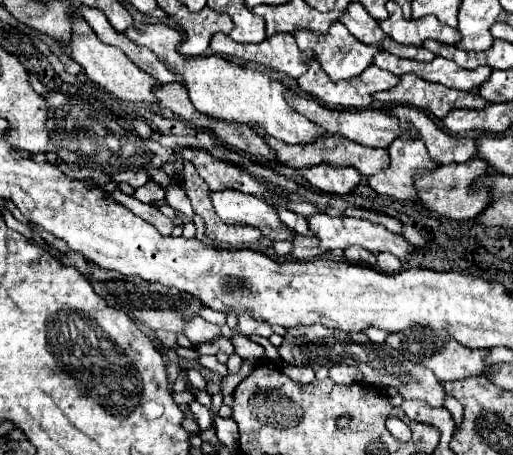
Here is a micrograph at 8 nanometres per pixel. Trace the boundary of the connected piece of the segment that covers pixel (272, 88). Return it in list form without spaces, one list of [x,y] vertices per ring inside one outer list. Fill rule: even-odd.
[[[142,24],[142,28],[128,28],[124,34],[138,42],[140,46],[146,46],[152,50],[172,72],[182,76],[182,86],[188,90],[190,102],[194,104],[196,110],[202,114],[214,116],[214,118],[224,118],[230,122],[240,122],[240,124],[260,124],[266,134],[280,138],[288,144],[304,144],[310,142],[318,136],[326,136],[326,132],[320,126],[312,126],[312,122],[304,116],[300,116],[288,102],[284,100],[284,86],[272,78],[266,72],[252,70],[246,66],[238,66],[222,56],[196,56],[188,58],[180,54],[180,44],[184,42],[184,36],[166,26],[166,24]]]

